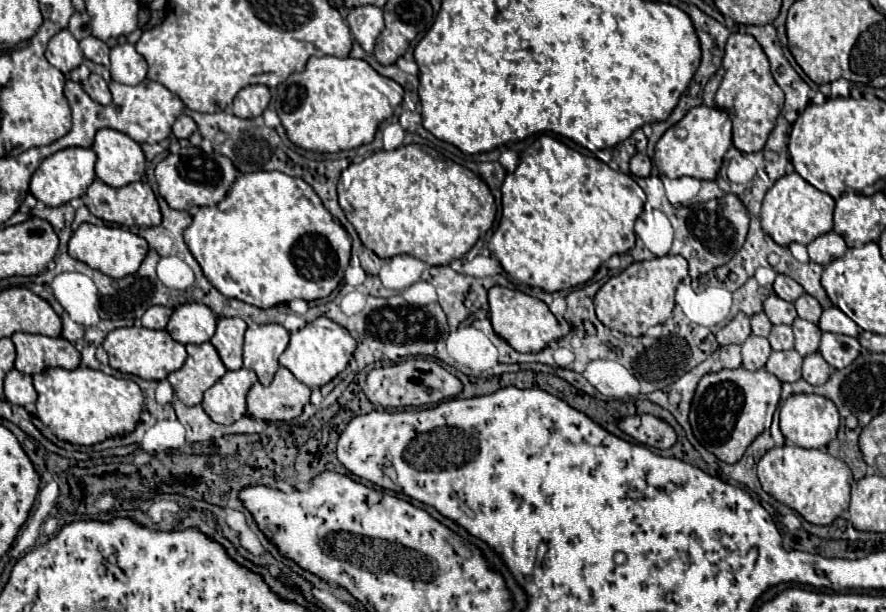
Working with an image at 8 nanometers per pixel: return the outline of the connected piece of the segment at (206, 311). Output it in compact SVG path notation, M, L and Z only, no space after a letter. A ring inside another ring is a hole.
M187 302L173 310L167 332L181 344L203 344L215 334L217 314L199 302Z

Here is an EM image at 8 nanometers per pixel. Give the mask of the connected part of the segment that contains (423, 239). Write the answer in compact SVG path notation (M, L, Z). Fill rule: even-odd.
M409 144L391 152L379 150L363 162L351 164L341 172L337 194L347 220L355 226L365 248L373 250L379 258L411 254L431 266L463 258L479 240L481 232L491 228L497 214L493 194L479 176L465 166L445 160L437 150L423 144Z

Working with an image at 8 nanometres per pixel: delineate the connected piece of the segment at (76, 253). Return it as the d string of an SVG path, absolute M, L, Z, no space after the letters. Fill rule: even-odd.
M81 224L69 238L67 250L69 250L71 258L85 262L87 266L91 266L99 272L103 272L111 278L123 278L127 274L133 274L141 266L141 262L147 254L147 242L143 242L141 236L137 236L129 230L123 230L123 228L117 228L117 226Z

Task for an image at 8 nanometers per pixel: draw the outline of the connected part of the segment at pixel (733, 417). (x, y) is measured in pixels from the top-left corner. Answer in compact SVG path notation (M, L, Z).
M745 368L721 370L705 374L699 380L689 412L689 422L695 438L721 462L735 464L745 454L747 446L765 430L779 404L781 380L765 368L749 372Z

